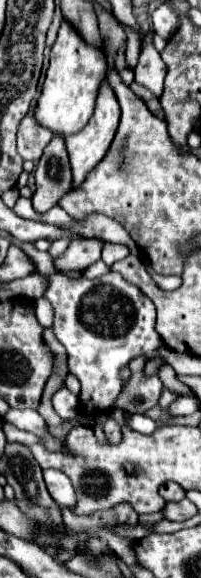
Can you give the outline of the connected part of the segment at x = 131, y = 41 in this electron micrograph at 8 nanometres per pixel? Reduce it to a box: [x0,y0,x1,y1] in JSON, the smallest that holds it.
[121,23,139,67]

